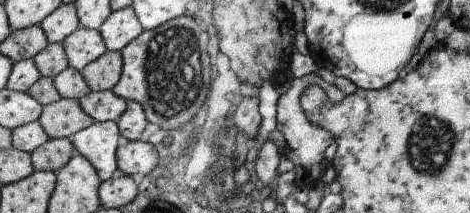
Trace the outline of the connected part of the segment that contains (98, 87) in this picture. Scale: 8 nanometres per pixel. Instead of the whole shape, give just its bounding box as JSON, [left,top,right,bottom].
[80,51,122,92]

